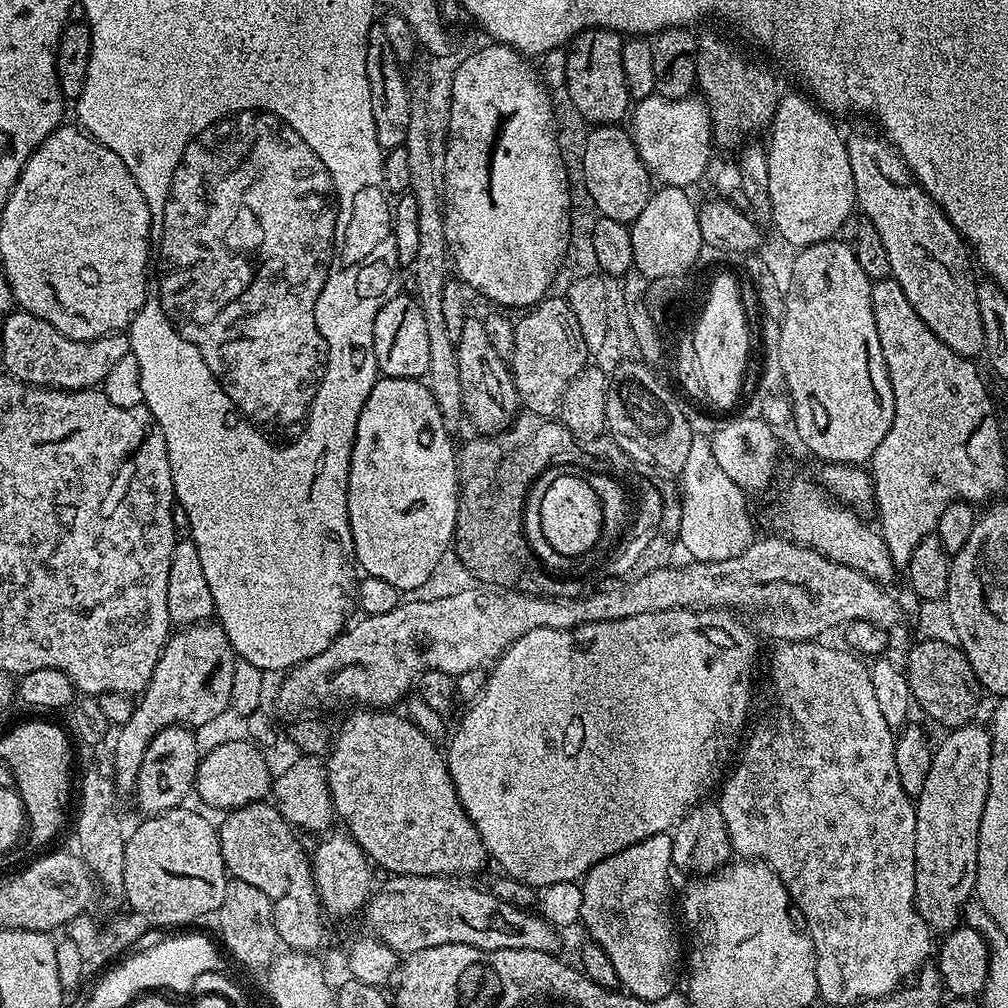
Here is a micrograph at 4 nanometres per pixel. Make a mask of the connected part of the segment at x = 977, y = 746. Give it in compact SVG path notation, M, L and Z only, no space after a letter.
M971 724L966 727L951 729L941 744L938 744L933 751L929 777L922 788L922 794L916 797L916 822L915 822L915 904L920 916L929 924L929 927L941 932L954 928L961 919L964 904L971 899L976 886L977 876L977 844L978 830L981 829L982 810L985 809L986 794L989 792L990 758L992 757L992 736L991 733L979 724Z

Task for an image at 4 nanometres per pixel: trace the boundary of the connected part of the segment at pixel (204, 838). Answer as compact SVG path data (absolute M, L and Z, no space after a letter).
M188 806L144 820L126 838L123 886L127 907L138 908L154 922L164 922L164 930L182 928L182 920L202 912L217 913L228 881L217 827Z

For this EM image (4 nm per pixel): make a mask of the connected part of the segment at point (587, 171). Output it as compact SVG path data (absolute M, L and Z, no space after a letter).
M602 124L592 128L585 138L584 156L579 166L584 172L590 197L594 198L597 213L631 225L638 218L638 214L646 210L646 202L654 191L654 180L642 162L631 135L622 129L623 127L614 124Z

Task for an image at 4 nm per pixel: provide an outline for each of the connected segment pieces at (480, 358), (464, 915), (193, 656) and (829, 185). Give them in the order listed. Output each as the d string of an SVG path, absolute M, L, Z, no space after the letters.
M465 319L462 326L462 338L455 341L460 393L468 415L468 424L476 427L477 433L494 436L497 432L506 431L516 419L518 397L512 381L509 361L494 351L494 346L486 334L483 319L472 319Z
M447 876L389 877L364 907L369 929L400 956L447 944L478 946L482 950L542 950L551 956L561 951L561 933L540 914L468 884Z
M217 623L185 625L169 635L158 658L158 666L154 666L154 674L150 674L150 682L135 701L130 722L119 725L117 732L120 733L112 744L110 775L117 793L135 793L146 746L150 746L159 732L177 726L200 730L203 724L229 711L230 686L234 684L237 659L230 646L230 638L226 638Z
M799 91L789 94L781 95L780 104L776 108L776 113L770 125L770 133L772 132L772 141L766 144L768 164L770 172L770 206L772 207L772 221L771 223L776 226L780 231L780 236L788 244L793 244L793 249L799 250L808 248L811 244L817 244L823 240L831 240L837 235L842 226L842 222L846 220L857 207L856 203L856 187L854 186L854 174L850 170L850 158L848 157L848 146L845 137L840 137L838 129L832 125L833 117L825 112L819 104L813 102L807 95L801 94Z

